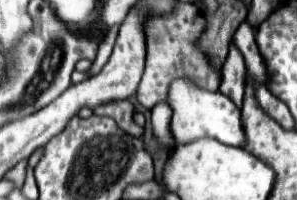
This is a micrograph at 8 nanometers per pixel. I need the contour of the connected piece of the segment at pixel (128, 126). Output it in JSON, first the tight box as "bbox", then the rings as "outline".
{"bbox":[93,100,143,138],"outline":[[[129,100],[125,102],[109,102],[109,106],[97,106],[97,110],[93,110],[97,116],[109,116],[117,122],[117,126],[135,136],[135,138],[141,138],[143,136],[143,128],[139,128],[135,122],[133,122],[133,104]]]}

